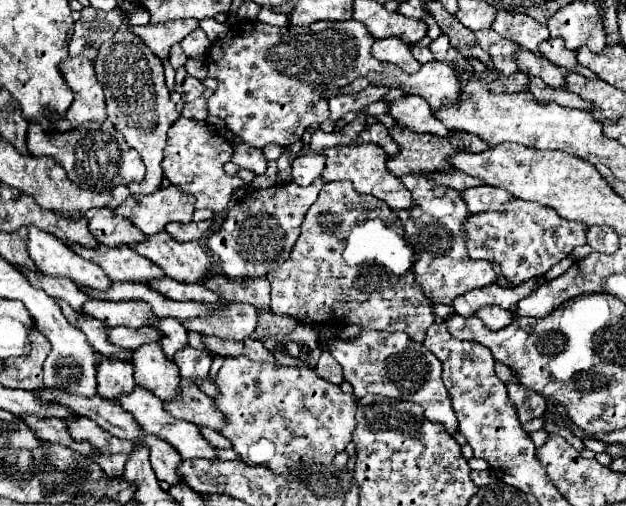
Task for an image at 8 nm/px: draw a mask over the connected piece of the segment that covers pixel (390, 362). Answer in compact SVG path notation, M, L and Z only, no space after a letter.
M376 330L362 332L354 340L336 338L330 342L330 352L340 362L344 378L354 386L356 398L362 398L364 394L382 394L396 400L410 400L424 408L430 422L438 422L448 434L456 434L458 420L456 412L452 412L450 396L442 382L442 364L428 348L410 340L408 334Z

